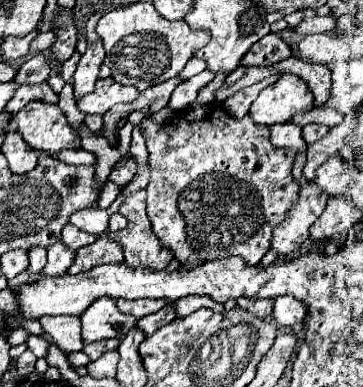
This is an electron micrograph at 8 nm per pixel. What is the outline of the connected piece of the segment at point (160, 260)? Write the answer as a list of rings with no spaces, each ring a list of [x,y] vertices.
[[[145,190],[129,194],[119,212],[127,218],[127,226],[109,232],[109,240],[123,246],[125,264],[147,266],[153,270],[165,268],[173,260],[173,252],[161,246],[159,238],[151,230],[151,222],[145,214]]]

